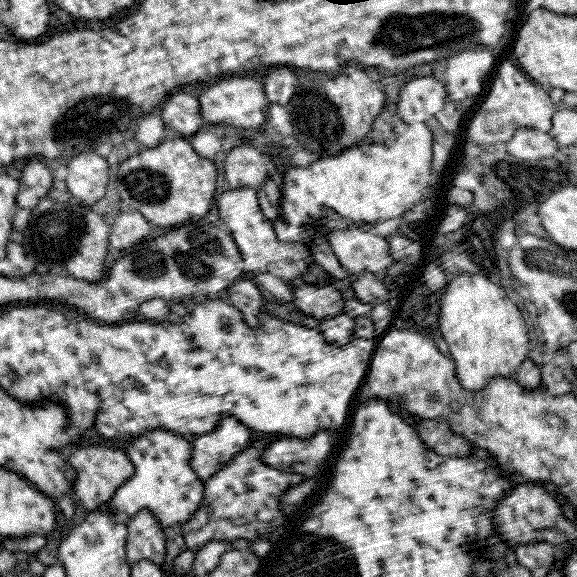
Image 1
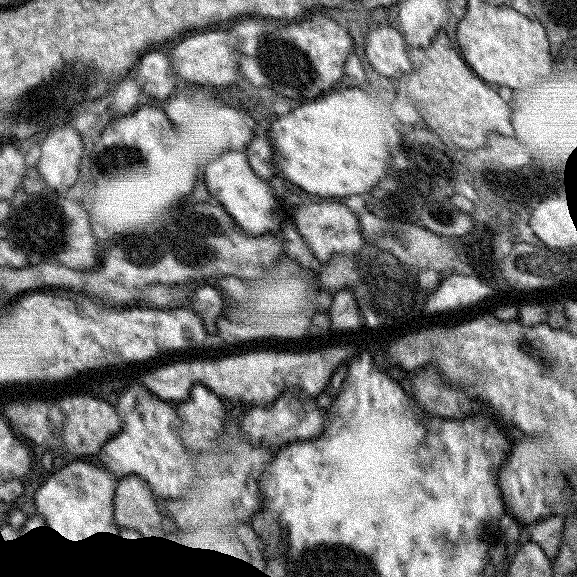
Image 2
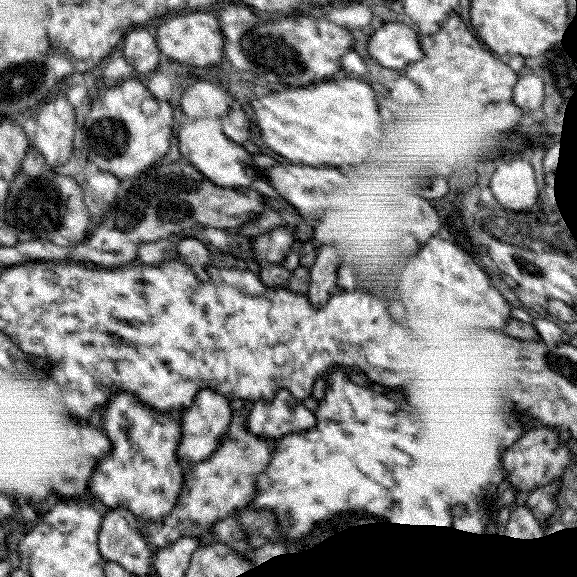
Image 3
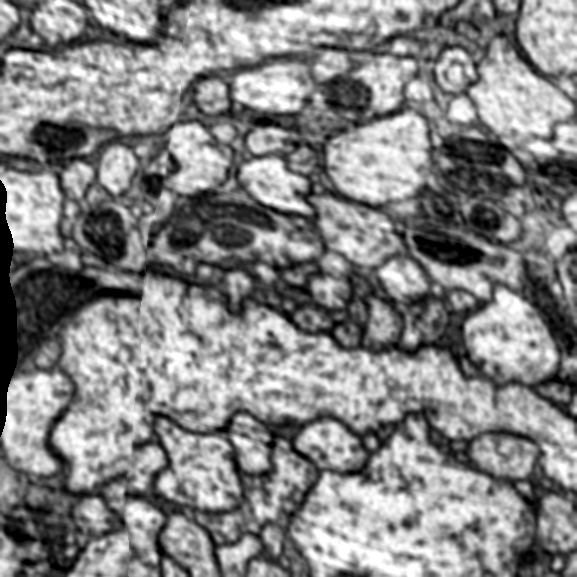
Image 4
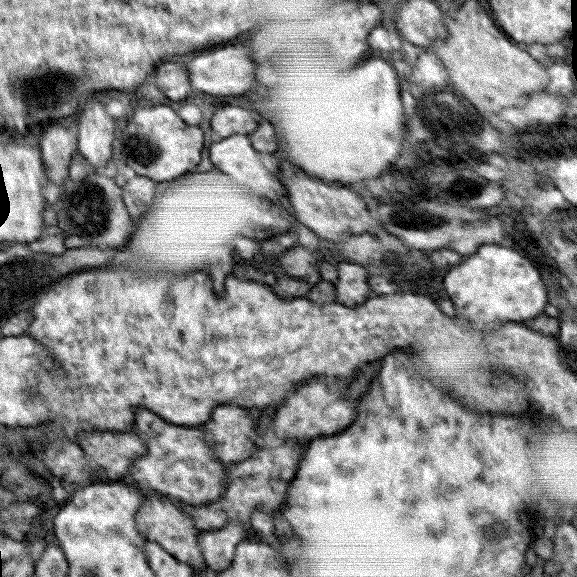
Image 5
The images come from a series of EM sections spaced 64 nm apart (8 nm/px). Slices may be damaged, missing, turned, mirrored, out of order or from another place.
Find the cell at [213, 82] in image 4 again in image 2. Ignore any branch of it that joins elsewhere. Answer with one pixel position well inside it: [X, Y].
[155, 73]

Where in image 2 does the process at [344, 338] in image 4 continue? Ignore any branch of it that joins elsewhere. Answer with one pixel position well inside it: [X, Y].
[320, 325]

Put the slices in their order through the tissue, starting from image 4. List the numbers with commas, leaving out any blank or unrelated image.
4, 5, 3, 2, 1

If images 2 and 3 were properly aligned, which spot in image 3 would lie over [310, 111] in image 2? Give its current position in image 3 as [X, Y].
[295, 96]

